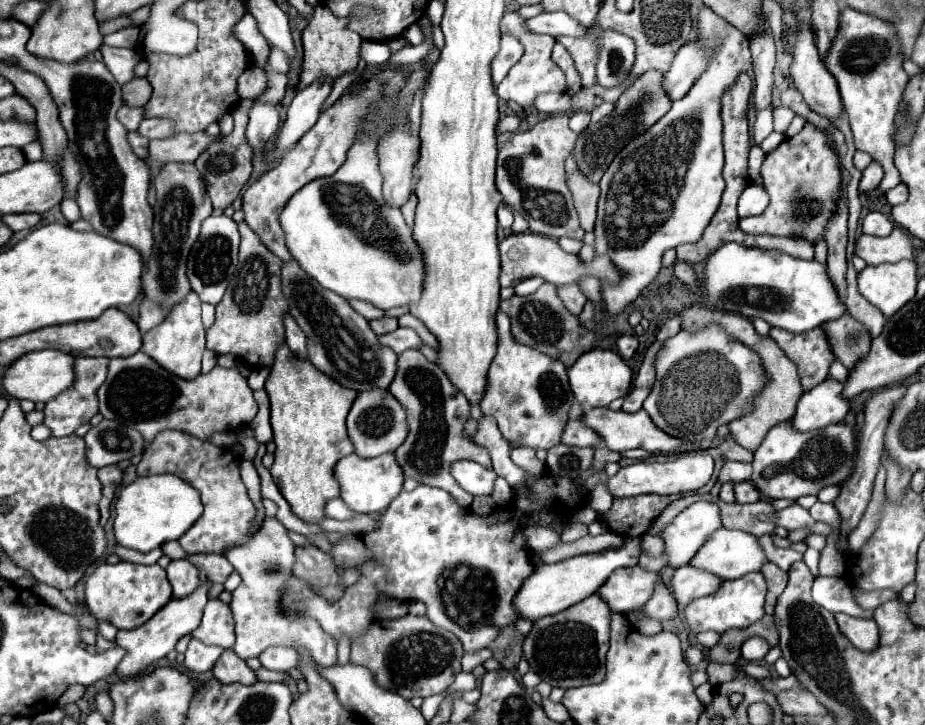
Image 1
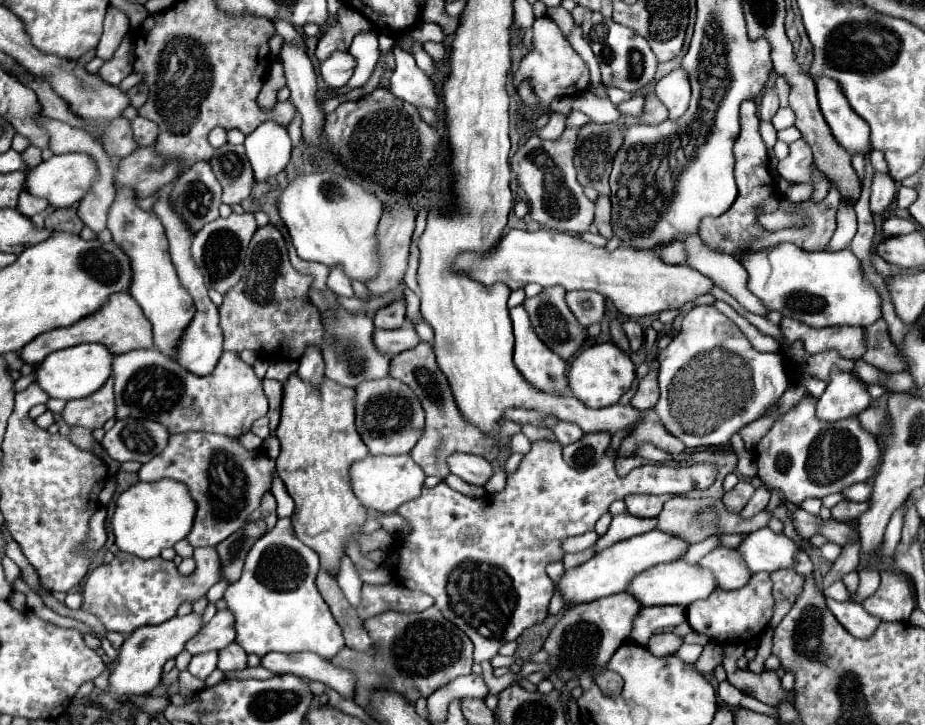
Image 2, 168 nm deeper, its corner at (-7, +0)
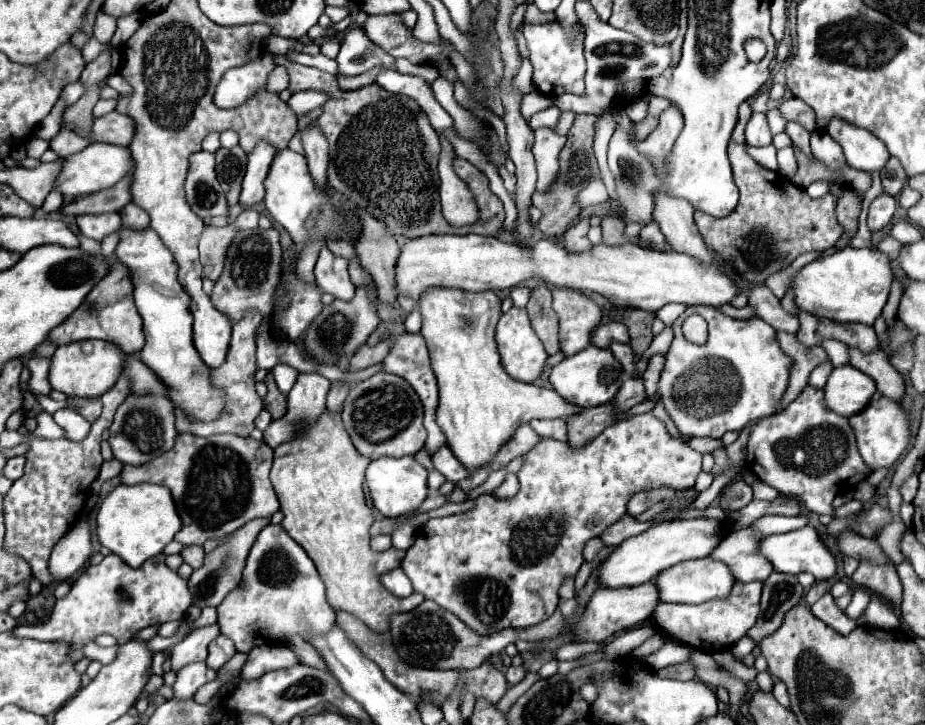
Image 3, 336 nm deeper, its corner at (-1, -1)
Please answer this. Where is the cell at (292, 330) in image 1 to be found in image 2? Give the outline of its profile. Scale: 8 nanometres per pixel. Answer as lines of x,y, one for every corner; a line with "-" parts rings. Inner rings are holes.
307,347
303,357
299,359
299,369
297,375
303,381
309,381
313,385
319,385
319,381
323,379
323,357
321,351
315,347

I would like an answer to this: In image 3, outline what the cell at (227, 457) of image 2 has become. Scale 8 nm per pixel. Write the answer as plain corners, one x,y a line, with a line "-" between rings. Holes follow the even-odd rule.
179,434
173,450
161,454
153,462
123,466
121,484
133,486
151,482
167,486
183,522
175,540
189,546
221,538
235,532
249,520
269,518
275,514
279,510
279,500
269,480
271,464
273,448
269,448
265,440
241,438
235,434
217,434
209,438

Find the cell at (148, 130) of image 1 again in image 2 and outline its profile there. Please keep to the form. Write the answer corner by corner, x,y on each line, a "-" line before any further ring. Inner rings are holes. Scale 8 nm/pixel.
137,117
131,121
131,127
133,127
133,133
135,133
135,139
139,141
141,147
147,147
147,145
155,145
157,137
159,137
159,127
149,121
149,119
143,119
143,117

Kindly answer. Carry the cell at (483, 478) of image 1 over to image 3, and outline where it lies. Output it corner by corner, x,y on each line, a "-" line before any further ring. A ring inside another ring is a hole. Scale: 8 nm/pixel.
441,446
433,452
431,456
431,462
433,462
433,468
439,470
447,480
451,482
459,482
463,478
467,478
467,470
461,466
461,462
453,456
453,452
449,450
449,446

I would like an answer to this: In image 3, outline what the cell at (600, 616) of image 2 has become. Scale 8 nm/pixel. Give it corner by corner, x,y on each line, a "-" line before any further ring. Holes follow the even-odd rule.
645,582
639,586
625,586
625,588
599,588
591,602
587,604
585,612
581,614
575,632
575,642
605,642
609,636
621,630
629,630
633,626
639,626
649,614
653,614
655,606
659,604
659,590
657,584

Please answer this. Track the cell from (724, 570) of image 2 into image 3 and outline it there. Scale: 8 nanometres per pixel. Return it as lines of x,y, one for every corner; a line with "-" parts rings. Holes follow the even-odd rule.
747,526
737,532
727,534
721,544
713,550
711,558
727,562
739,582
765,582
773,572
773,564
759,552
759,542
763,536

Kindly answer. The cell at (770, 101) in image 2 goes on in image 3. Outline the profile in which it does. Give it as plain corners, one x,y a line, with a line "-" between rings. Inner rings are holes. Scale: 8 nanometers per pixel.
765,114
751,116
751,120
747,122
747,128
745,128
745,138
747,138
747,144
751,144
751,146
769,146
771,144
771,134
769,134
769,126
765,122

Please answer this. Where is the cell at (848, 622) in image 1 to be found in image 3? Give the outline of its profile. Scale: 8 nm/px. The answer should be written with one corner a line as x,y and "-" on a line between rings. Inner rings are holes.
827,592
823,594
813,606
811,606
811,612
823,620
827,626
831,626
833,630
837,630
839,634
849,634
851,630
857,628
857,620
851,620
845,616
843,610
839,610
833,602
833,596

